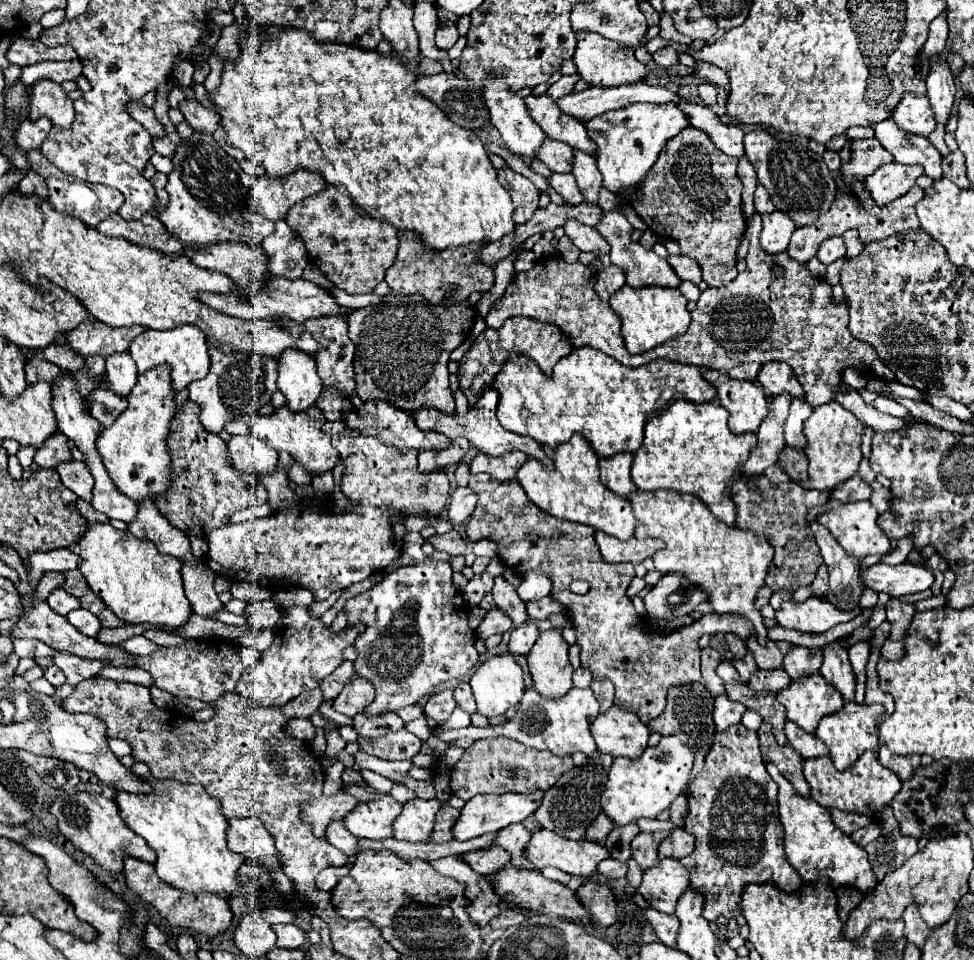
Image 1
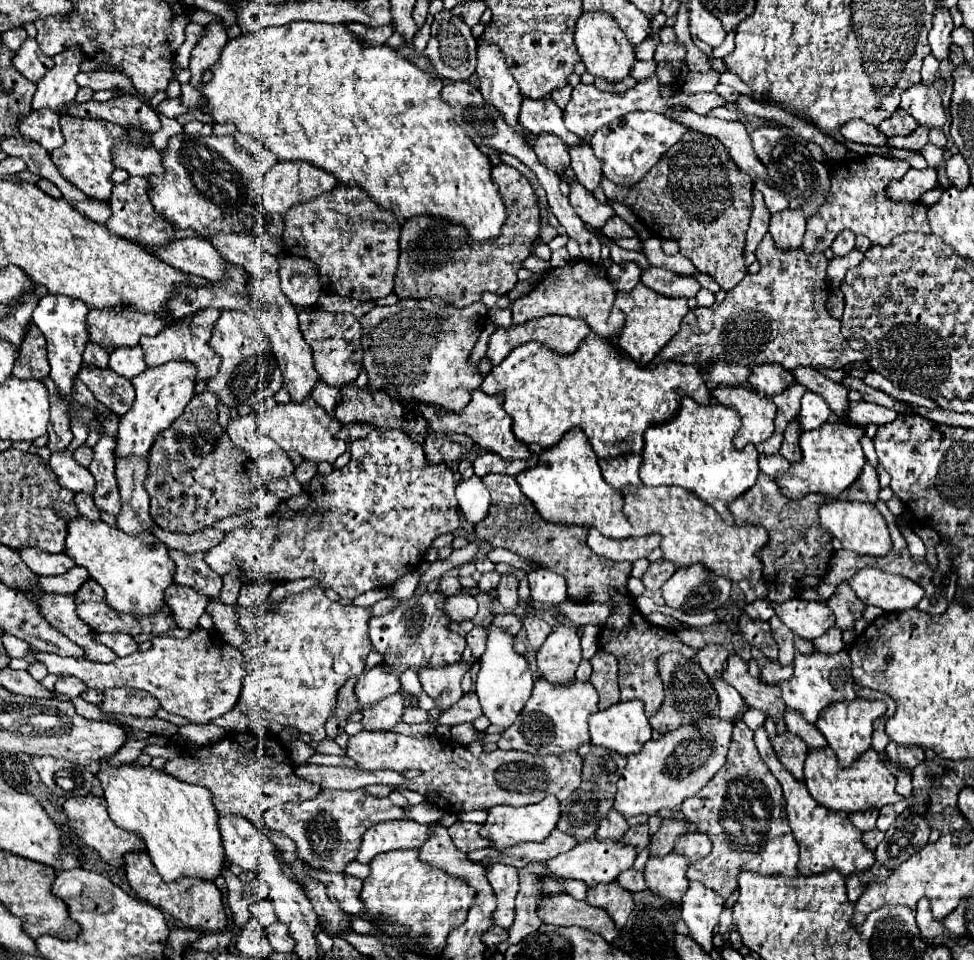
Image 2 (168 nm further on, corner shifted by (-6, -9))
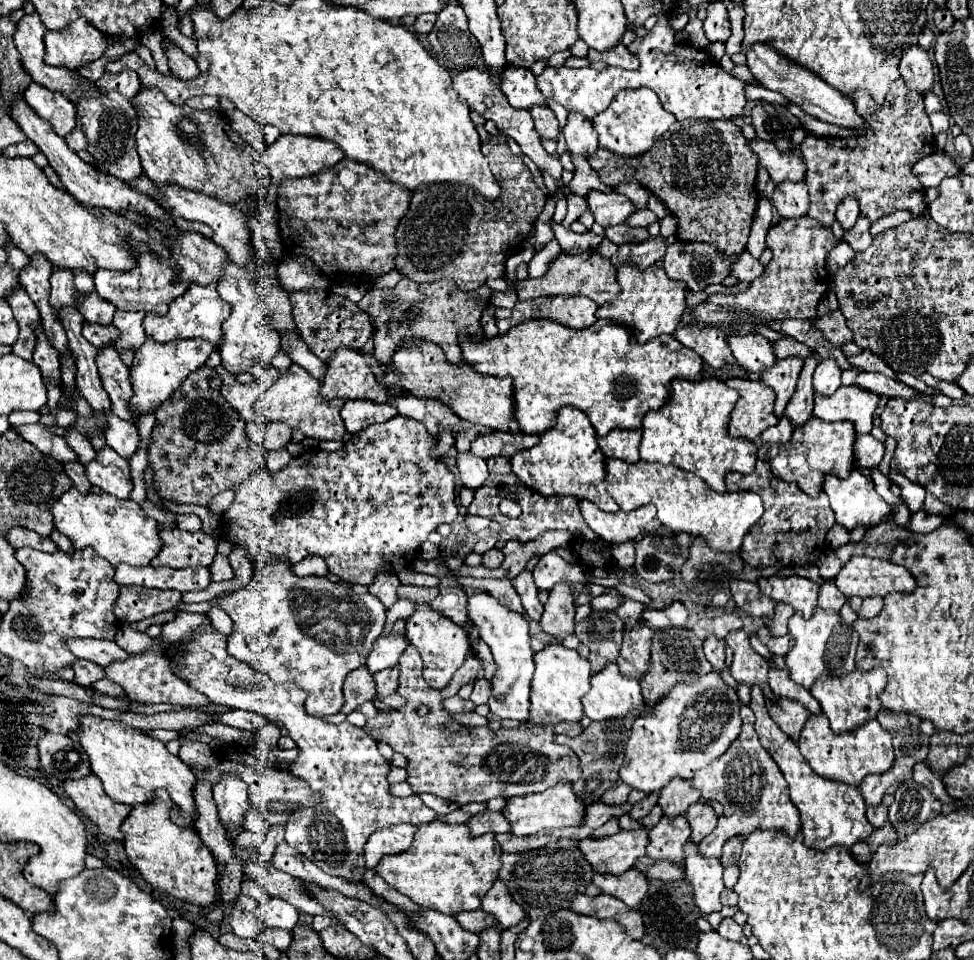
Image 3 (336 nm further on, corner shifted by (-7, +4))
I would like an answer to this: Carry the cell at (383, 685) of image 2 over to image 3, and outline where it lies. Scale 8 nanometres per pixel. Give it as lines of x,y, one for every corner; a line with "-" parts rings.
394,632
380,634
380,638
376,638
374,648
372,648
368,662
366,662
366,668
370,670
370,674
376,674
376,672
390,668
390,666
396,666
400,654
404,652
404,648
408,644
410,642
404,634
394,634

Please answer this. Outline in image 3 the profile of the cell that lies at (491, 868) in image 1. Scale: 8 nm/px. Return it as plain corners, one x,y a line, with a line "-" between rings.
496,880
492,890
488,890
480,908
498,920
500,930
508,930
526,918
522,906
512,900
508,888
500,880

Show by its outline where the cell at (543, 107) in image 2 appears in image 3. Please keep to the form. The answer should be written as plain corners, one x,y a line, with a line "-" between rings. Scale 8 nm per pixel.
506,66
504,74
500,74
500,90
506,94
508,102
518,110
546,106
546,98
536,88
536,76
530,70

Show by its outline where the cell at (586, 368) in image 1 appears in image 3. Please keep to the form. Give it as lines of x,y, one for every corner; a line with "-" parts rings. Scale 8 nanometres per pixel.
526,320
510,328
506,334
482,338
480,342
472,338
468,346
464,338
460,338
460,342
464,362
470,364
476,372
498,378
512,376
514,418
524,434
542,434
552,428
556,412
562,406
574,406
582,410
590,418
598,436
604,436
614,428
636,430
642,426
646,412
664,406
670,394
670,382
674,378
702,380
702,358
694,350
682,346
672,334
662,334
660,338
652,338
652,342
638,344
636,338
628,334
628,328
614,320
596,320
596,324
584,330
566,328
556,320

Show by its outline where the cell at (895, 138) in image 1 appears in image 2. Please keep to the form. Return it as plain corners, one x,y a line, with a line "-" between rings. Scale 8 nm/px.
861,119
845,123
841,127
841,135
847,141
853,141
853,143
867,143
867,145
875,145
875,147
889,147
887,145
889,137
883,135
877,127
871,127
869,123
865,123

